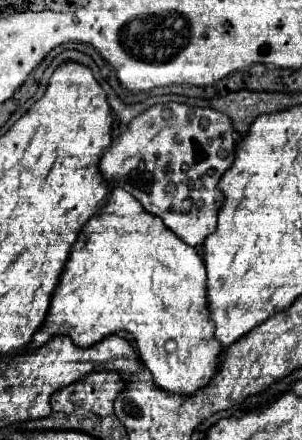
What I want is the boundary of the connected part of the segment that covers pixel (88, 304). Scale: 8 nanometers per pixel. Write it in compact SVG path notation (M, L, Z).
M112 189L108 201L104 203L104 207L84 225L84 229L80 231L76 243L72 245L70 249L70 255L68 255L68 261L64 265L64 271L60 275L60 285L54 289L52 293L52 305L48 309L48 317L46 317L46 323L36 331L36 337L32 337L32 345L28 345L28 349L36 349L44 343L48 343L52 337L58 337L58 335L66 335L72 339L74 345L78 347L92 347L96 345L98 341L102 341L104 337L108 335L114 335L118 331L128 331L134 335L136 339L136 345L140 349L140 355L142 355L142 361L146 365L146 369L152 373L152 379L154 383L168 391L168 393L184 393L184 395L192 395L196 389L202 389L204 385L208 385L208 381L218 373L218 367L220 367L220 357L224 353L224 347L220 345L220 341L216 341L214 337L214 323L212 319L208 319L208 295L206 295L206 273L204 273L204 261L202 257L198 255L198 251L190 245L186 245L182 239L178 239L172 231L168 231L162 221L150 213L146 213L138 201L134 201L132 195L128 195L128 191L124 189Z

